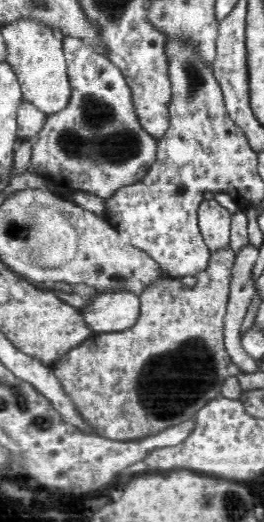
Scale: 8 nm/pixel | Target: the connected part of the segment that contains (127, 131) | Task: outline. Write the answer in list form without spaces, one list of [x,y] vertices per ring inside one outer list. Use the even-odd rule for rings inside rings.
[[[60,36],[60,39],[72,96],[70,96],[69,104],[61,112],[54,115],[48,114],[44,128],[37,133],[38,141],[32,146],[27,171],[43,175],[50,182],[54,182],[56,187],[90,192],[106,199],[112,197],[121,187],[144,180],[151,165],[156,161],[158,139],[146,133],[141,125],[140,116],[134,106],[132,88],[121,69],[108,57],[98,55],[98,52],[84,44],[82,40],[75,40],[68,36]]]

